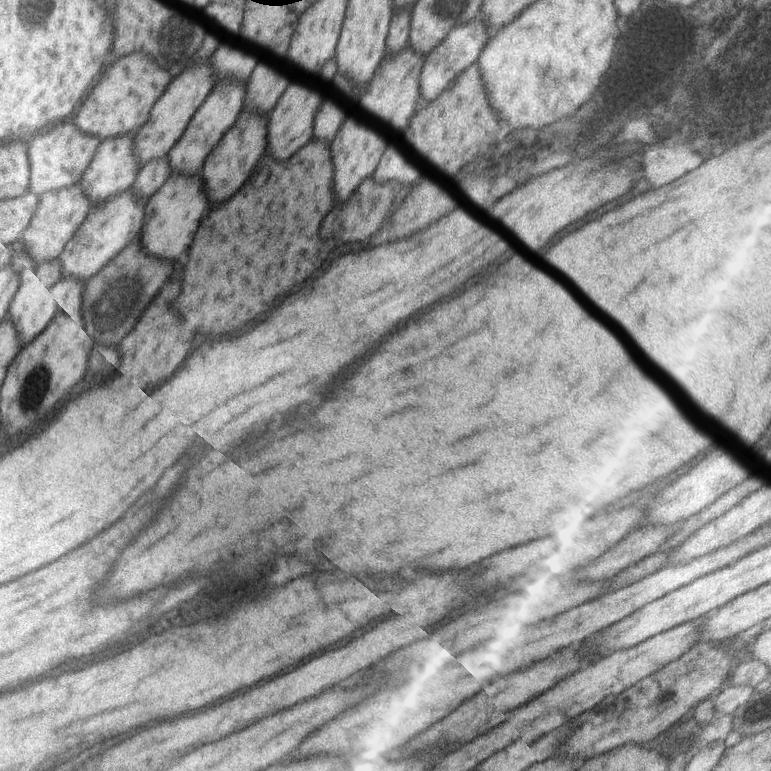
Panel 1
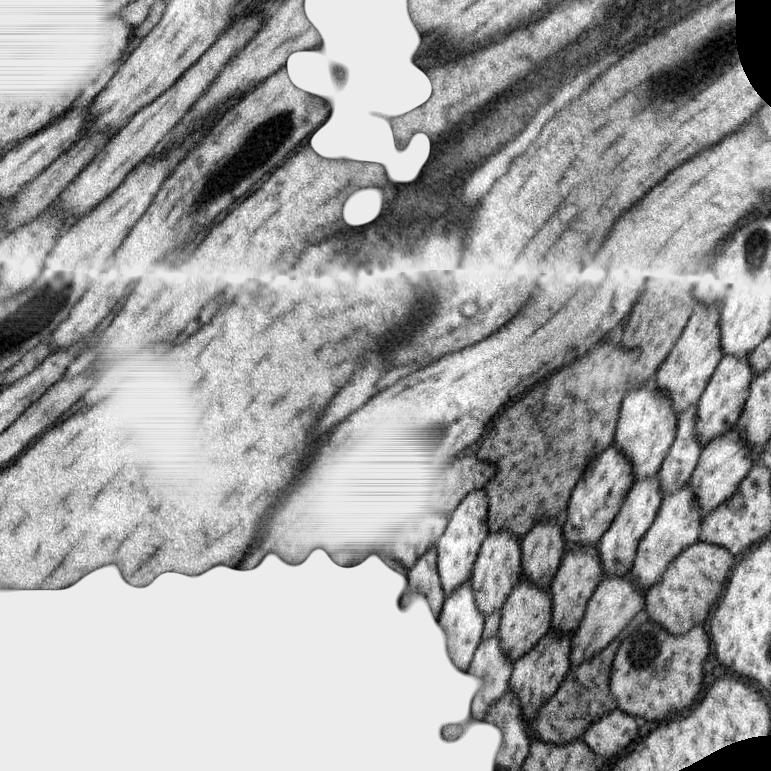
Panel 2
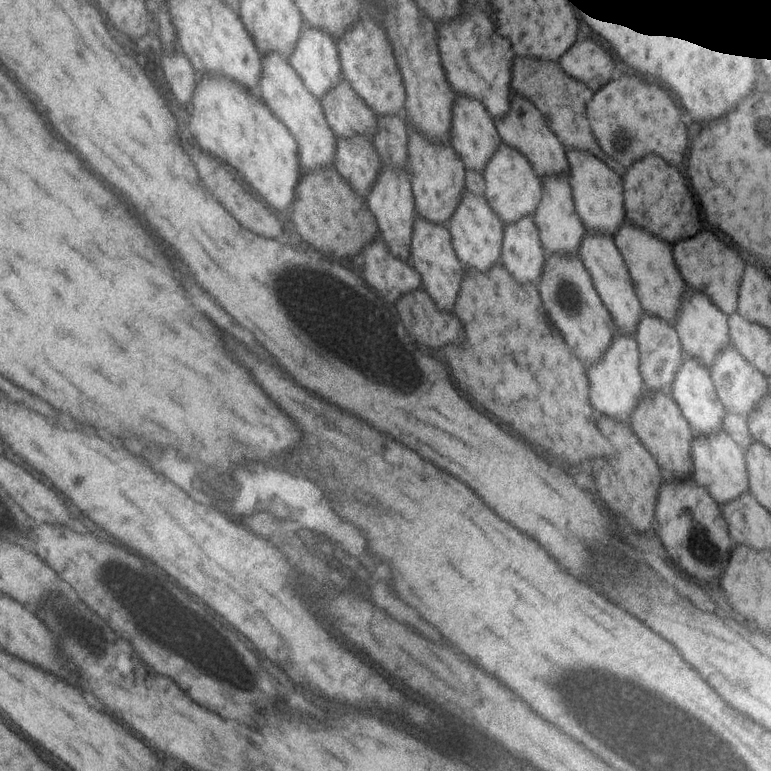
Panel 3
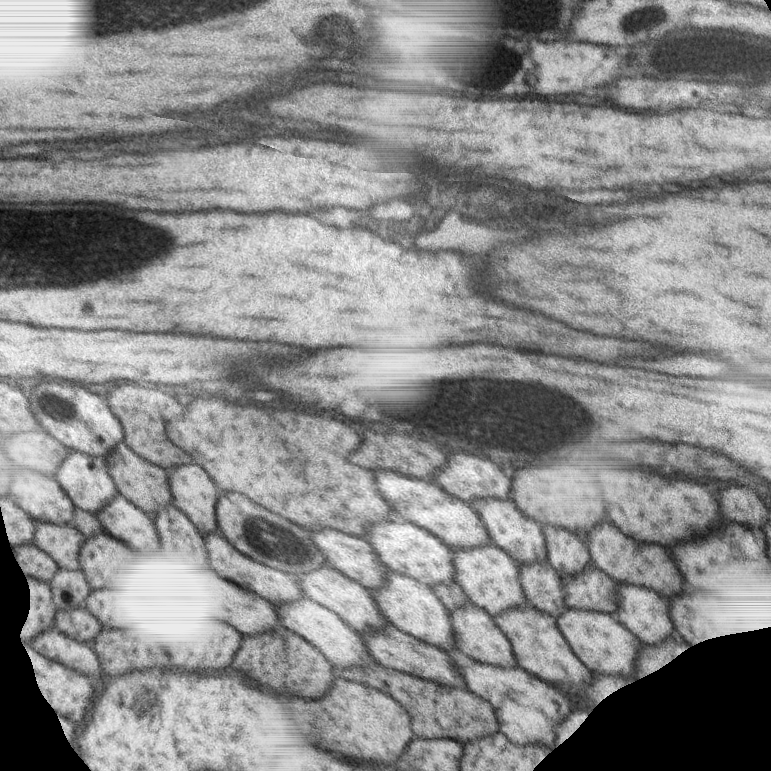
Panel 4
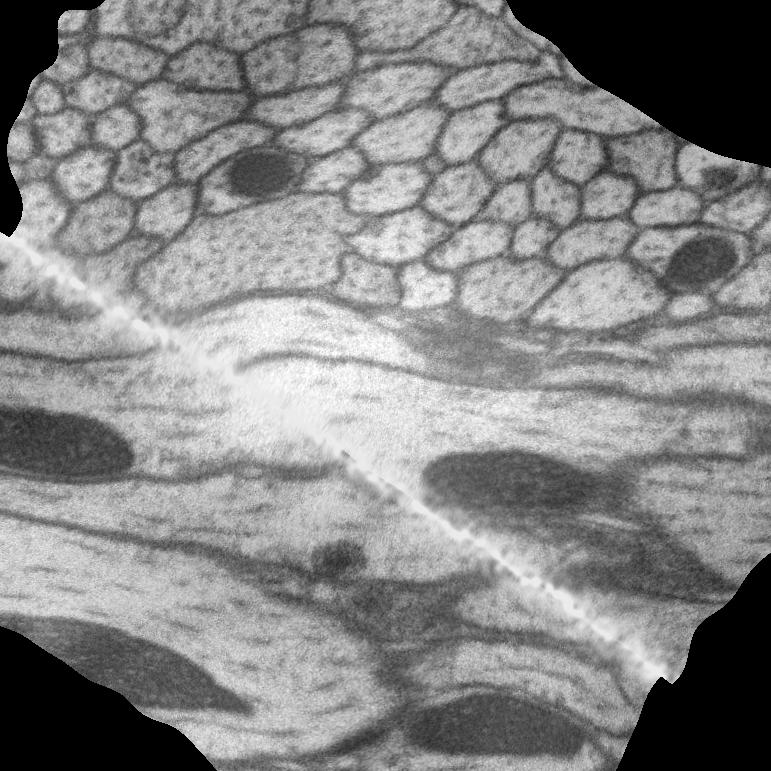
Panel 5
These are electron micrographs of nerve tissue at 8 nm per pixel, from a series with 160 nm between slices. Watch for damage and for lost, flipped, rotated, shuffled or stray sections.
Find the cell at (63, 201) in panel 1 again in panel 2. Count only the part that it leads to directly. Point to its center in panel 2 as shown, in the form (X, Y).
(769, 398)

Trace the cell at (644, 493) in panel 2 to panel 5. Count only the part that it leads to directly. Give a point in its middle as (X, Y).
(197, 158)

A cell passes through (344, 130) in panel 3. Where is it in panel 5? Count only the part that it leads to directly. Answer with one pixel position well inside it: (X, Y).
(559, 203)

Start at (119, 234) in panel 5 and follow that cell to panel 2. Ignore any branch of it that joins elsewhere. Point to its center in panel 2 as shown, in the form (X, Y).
(692, 362)

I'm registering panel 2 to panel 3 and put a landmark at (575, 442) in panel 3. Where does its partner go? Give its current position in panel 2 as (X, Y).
(615, 341)

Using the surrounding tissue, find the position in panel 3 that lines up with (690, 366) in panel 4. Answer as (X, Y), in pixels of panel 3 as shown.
(143, 252)

